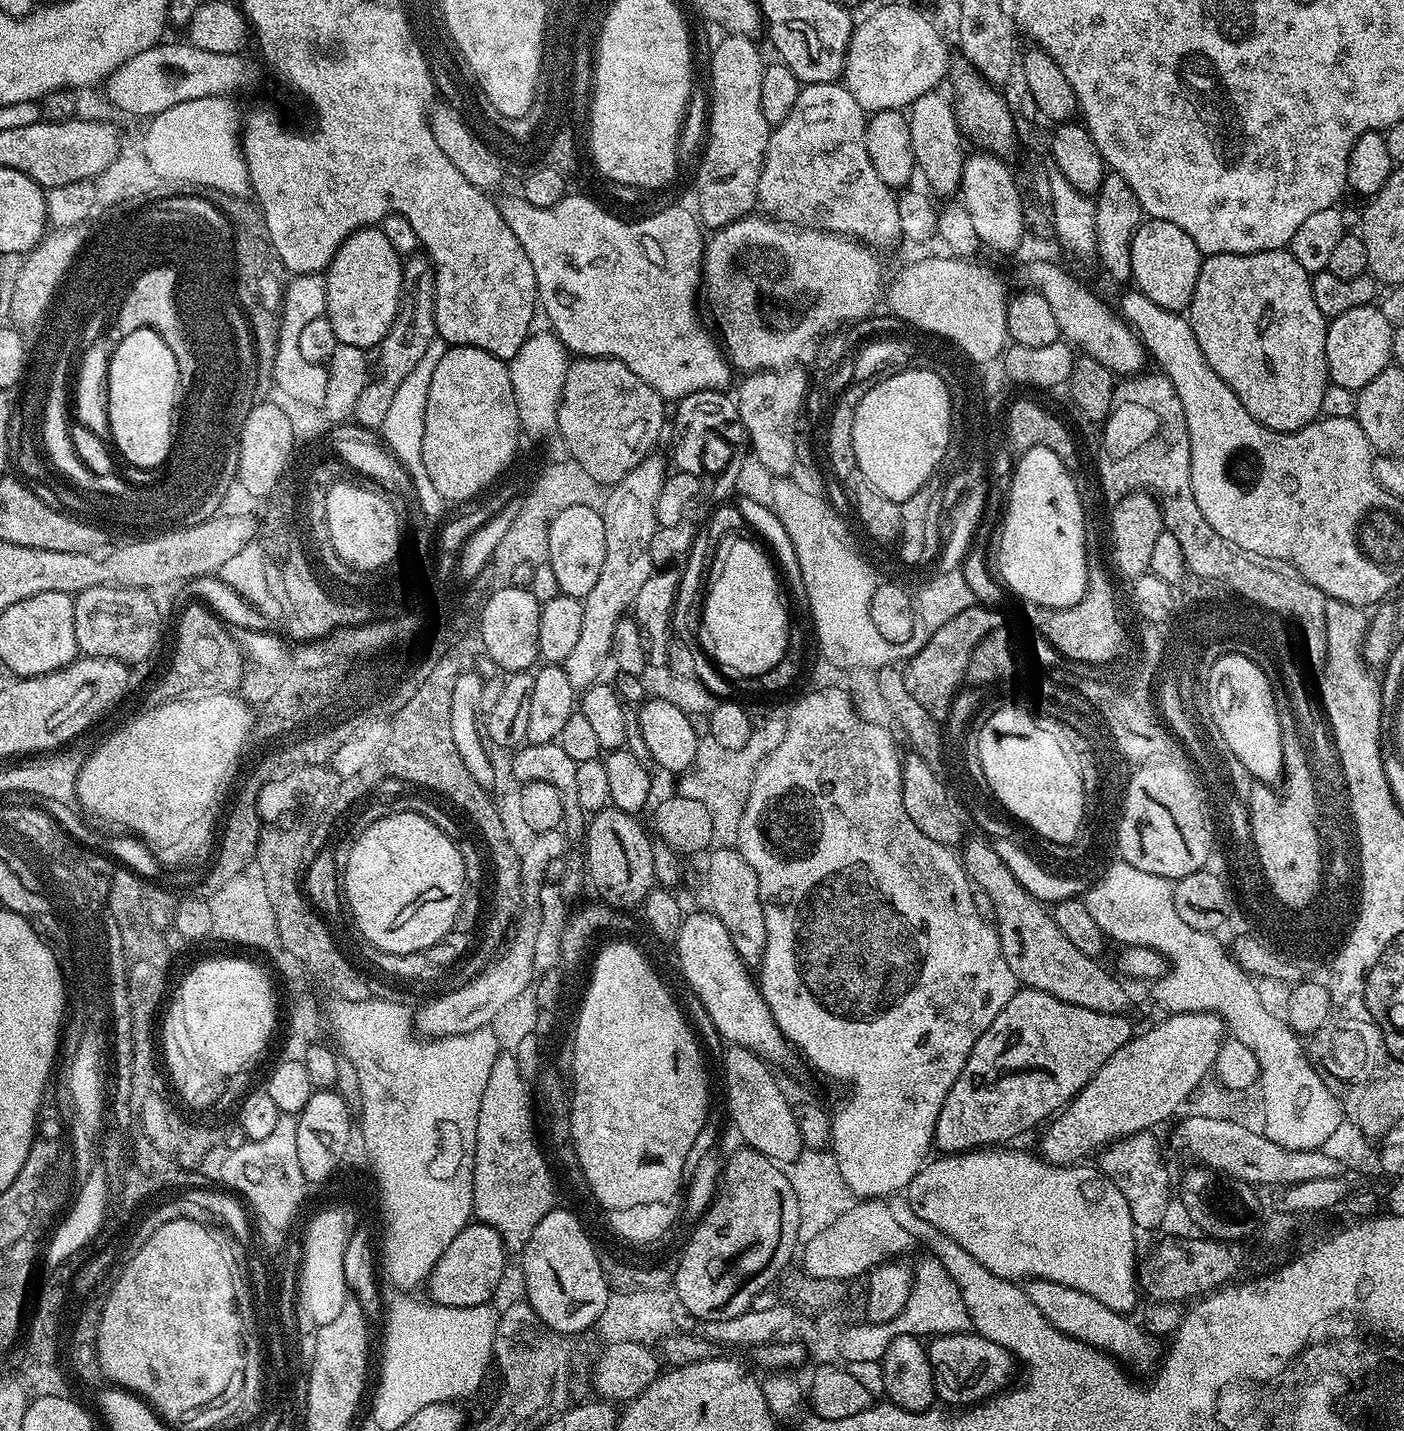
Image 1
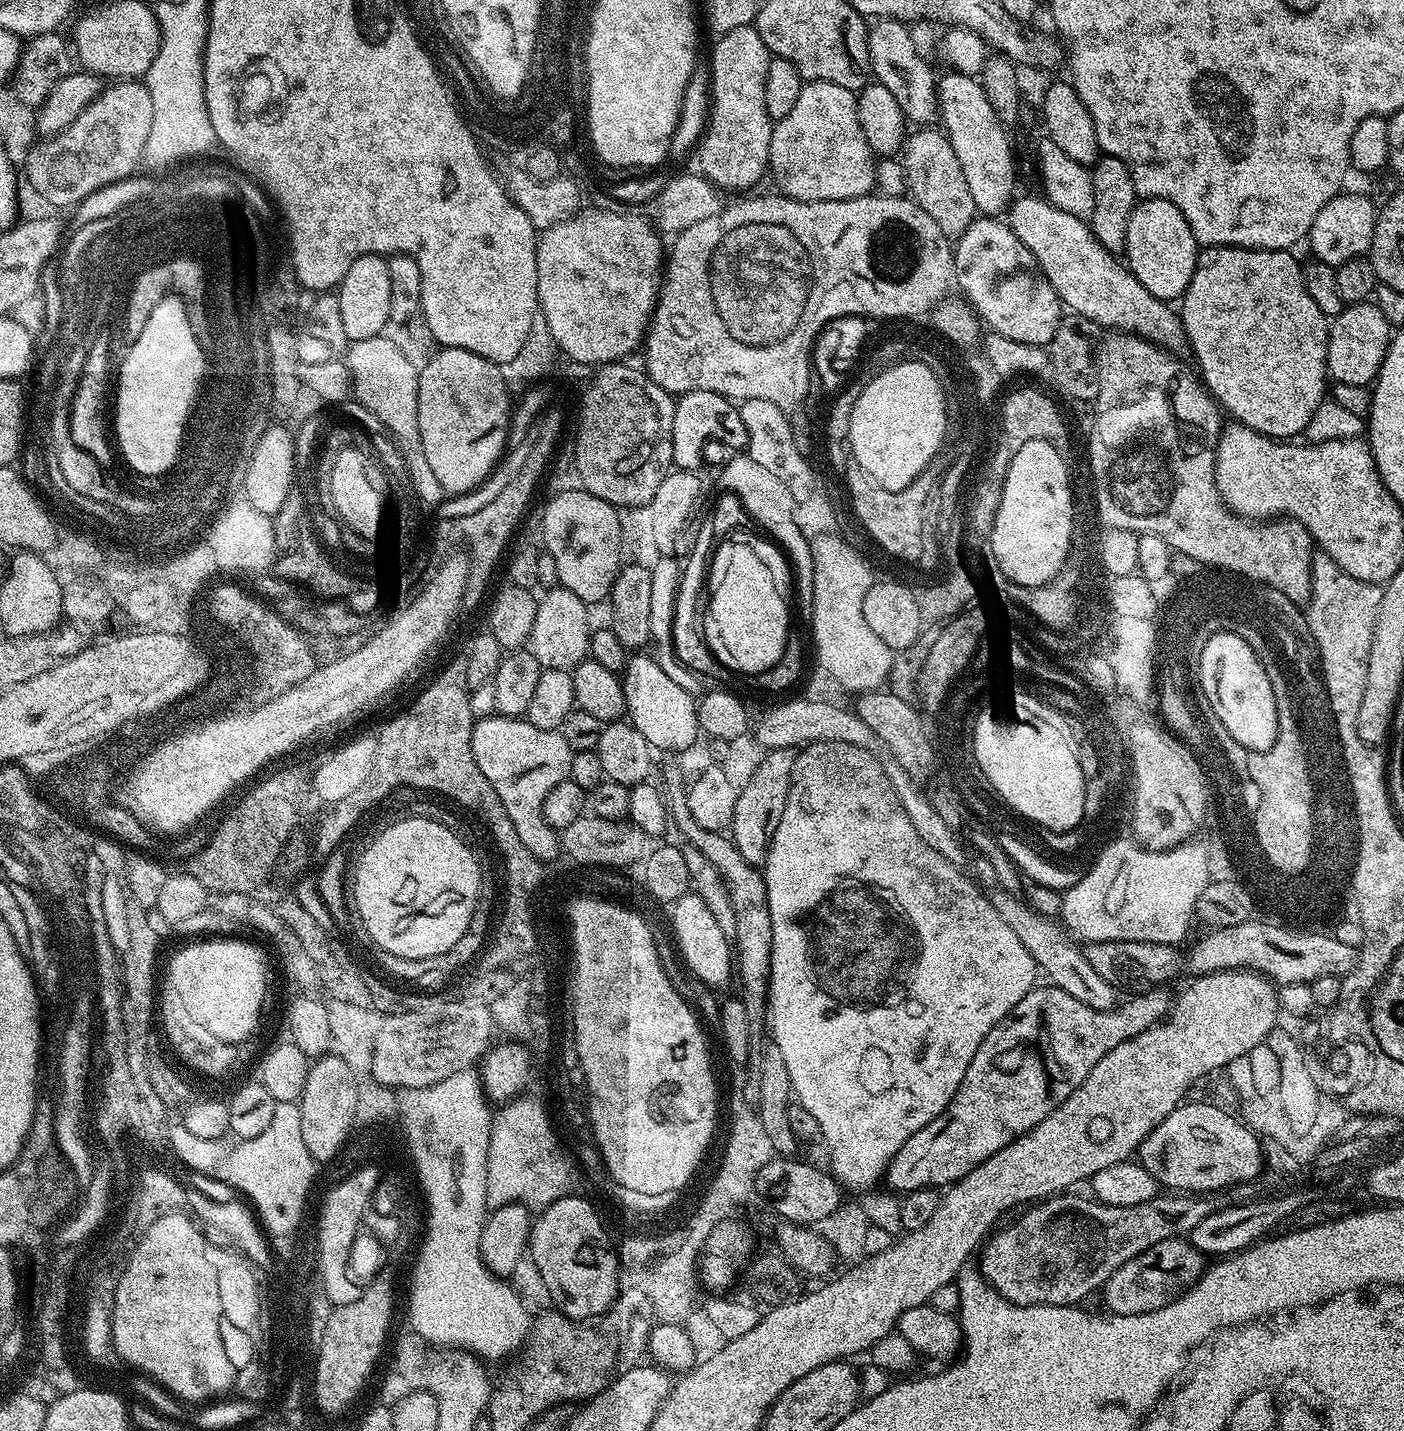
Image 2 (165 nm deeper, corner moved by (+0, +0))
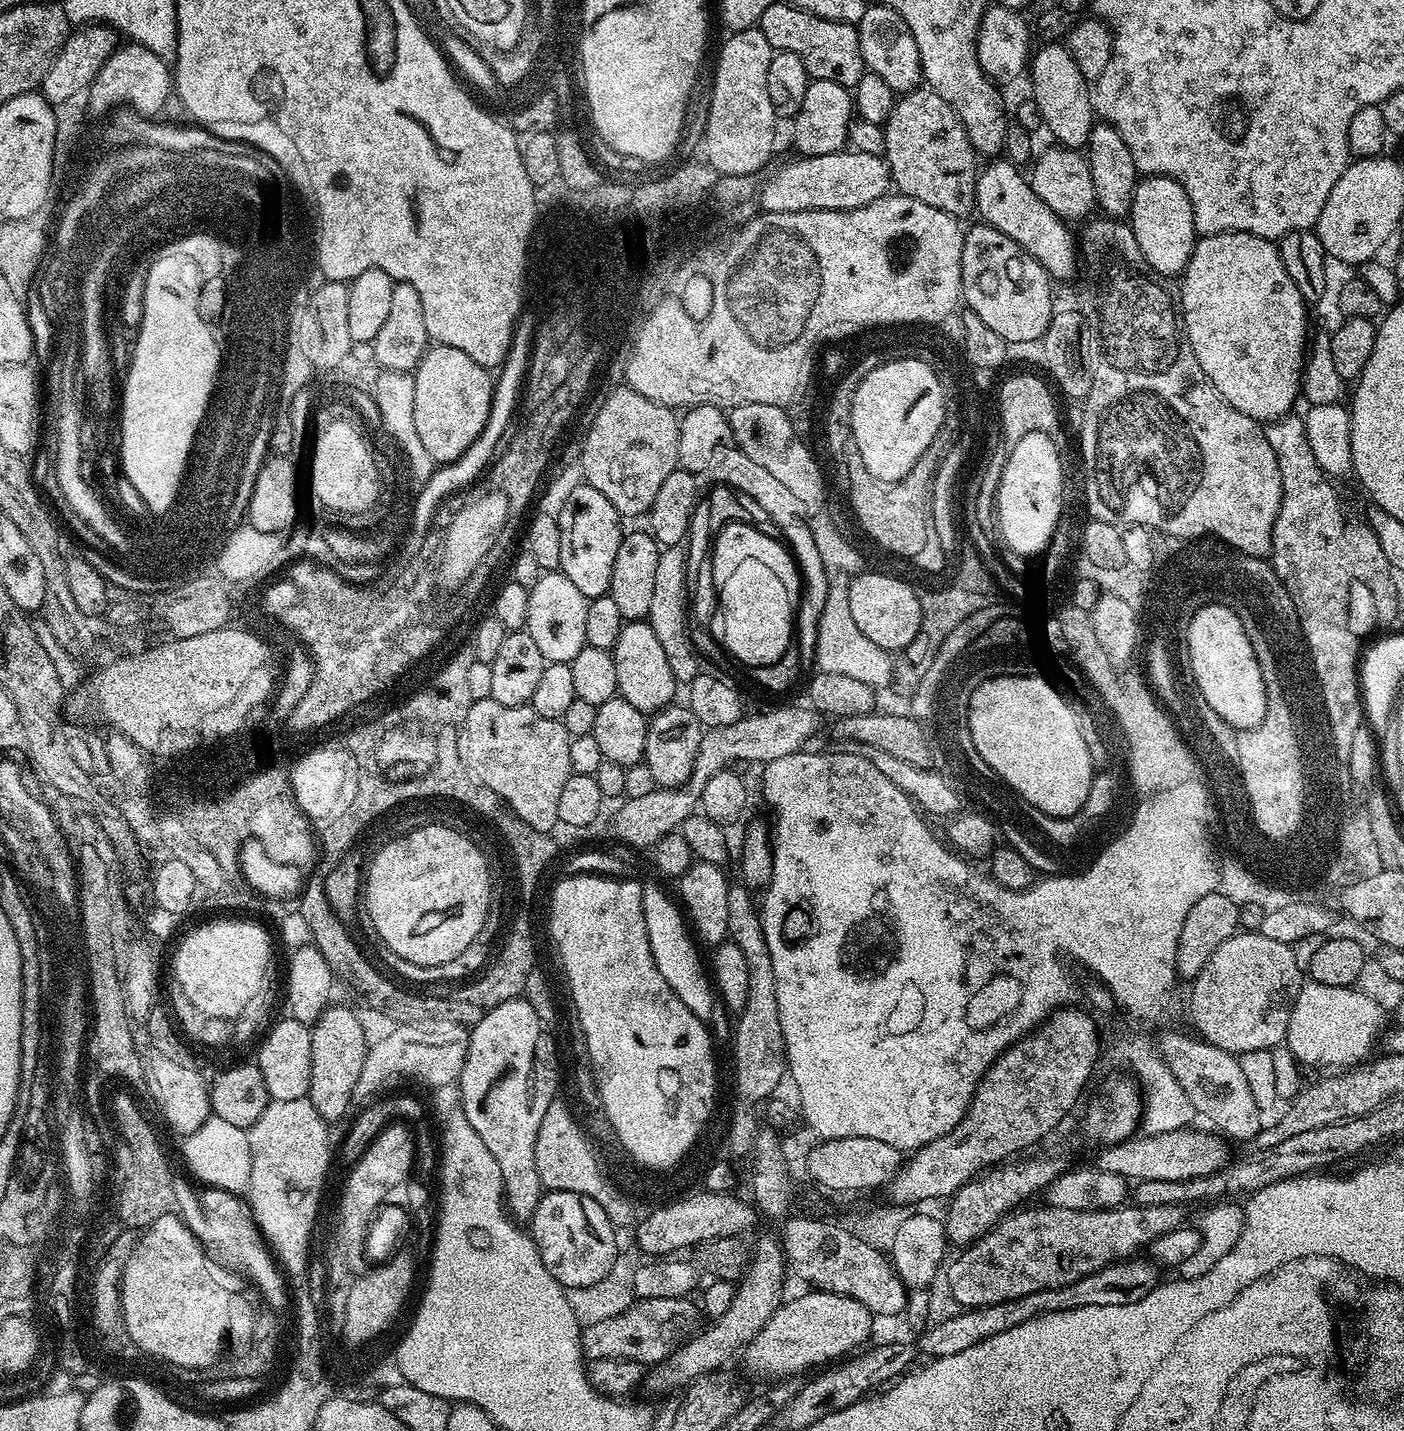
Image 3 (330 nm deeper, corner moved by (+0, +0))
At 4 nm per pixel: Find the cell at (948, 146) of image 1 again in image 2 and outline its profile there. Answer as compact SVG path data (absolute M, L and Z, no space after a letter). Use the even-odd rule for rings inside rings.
M887 18L877 19L869 27L868 49L872 73L875 81L886 86L897 99L899 109L909 123L928 126L939 115L938 84L907 28L903 21Z

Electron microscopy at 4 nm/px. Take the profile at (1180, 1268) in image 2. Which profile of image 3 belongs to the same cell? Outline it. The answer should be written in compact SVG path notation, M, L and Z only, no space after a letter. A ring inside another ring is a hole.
M1129 1258L1110 1264L1070 1286L1042 1290L1006 1302L960 1310L957 1316L948 1316L945 1320L940 1320L937 1324L930 1325L925 1332L923 1329L918 1336L918 1347L920 1346L928 1358L962 1354L962 1350L970 1350L970 1346L1046 1312L1061 1312L1082 1306L1126 1306L1130 1302L1138 1302L1146 1298L1146 1294L1150 1294L1150 1290L1154 1290L1162 1280L1161 1269L1151 1259L1140 1259Z

